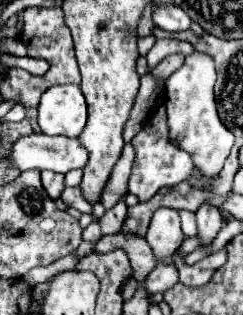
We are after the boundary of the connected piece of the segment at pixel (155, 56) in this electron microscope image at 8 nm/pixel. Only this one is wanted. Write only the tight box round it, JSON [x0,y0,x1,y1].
[148,40,194,70]

